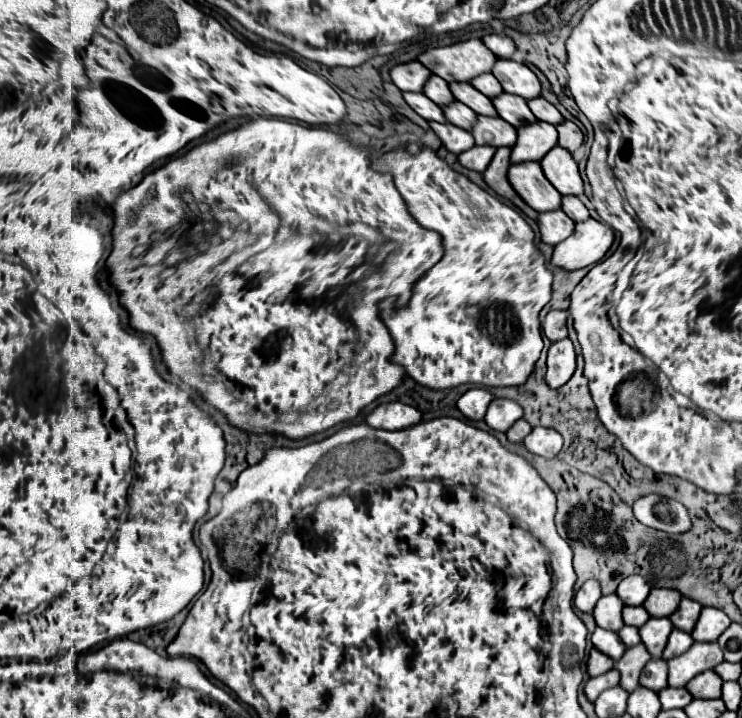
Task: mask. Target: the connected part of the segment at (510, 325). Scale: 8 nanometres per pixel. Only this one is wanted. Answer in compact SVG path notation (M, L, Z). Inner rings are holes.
M400 145L386 153L374 155L372 169L390 173L414 221L442 237L444 255L430 267L412 287L412 295L404 307L398 307L394 297L378 303L378 315L388 327L394 353L390 361L400 365L408 377L430 389L450 389L464 383L484 387L522 385L534 371L542 351L538 313L552 295L552 273L544 267L544 255L534 245L532 227L498 197L480 189L466 175L454 171L430 147L412 153ZM438 313L438 321L432 319Z

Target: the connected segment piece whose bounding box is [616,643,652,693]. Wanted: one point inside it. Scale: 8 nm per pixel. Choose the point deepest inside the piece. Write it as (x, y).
(630, 666)

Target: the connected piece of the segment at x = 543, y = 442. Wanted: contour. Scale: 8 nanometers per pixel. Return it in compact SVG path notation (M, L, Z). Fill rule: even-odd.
M534 427L532 433L524 439L526 449L544 459L554 459L560 453L562 443L564 443L562 435L554 429L546 429L546 427Z

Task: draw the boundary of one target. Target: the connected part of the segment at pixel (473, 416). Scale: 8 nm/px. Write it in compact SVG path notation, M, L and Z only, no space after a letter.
M470 389L458 399L458 409L470 421L484 419L484 413L492 401L492 393L488 389Z

